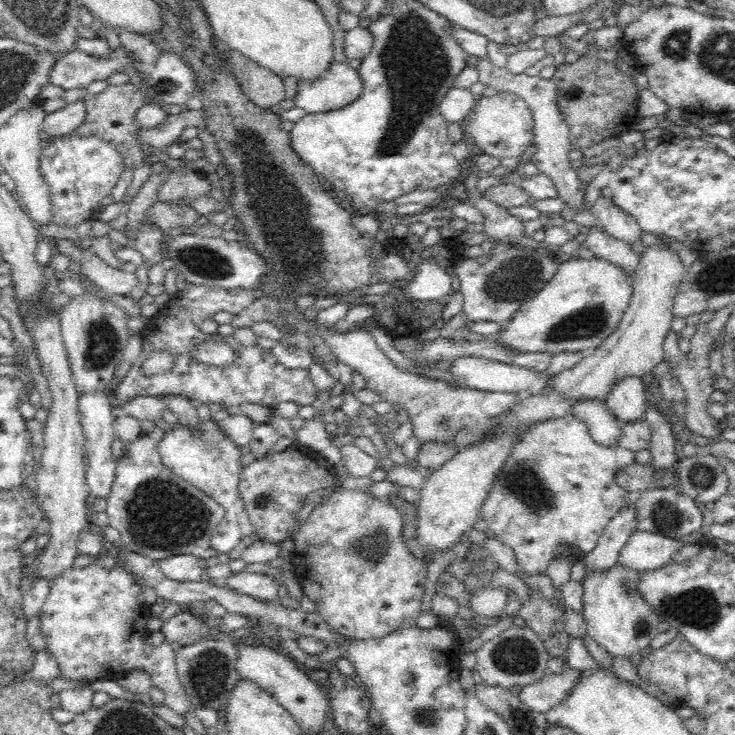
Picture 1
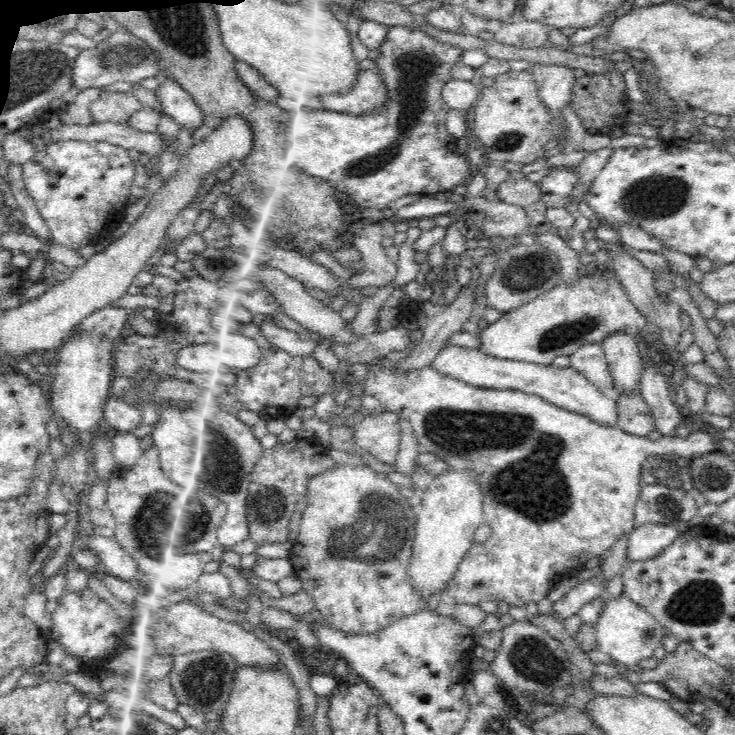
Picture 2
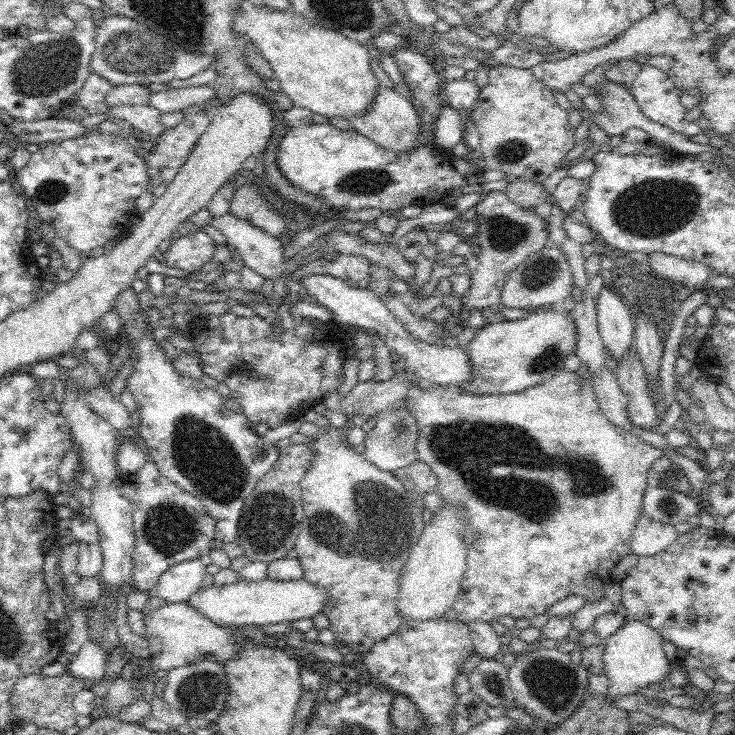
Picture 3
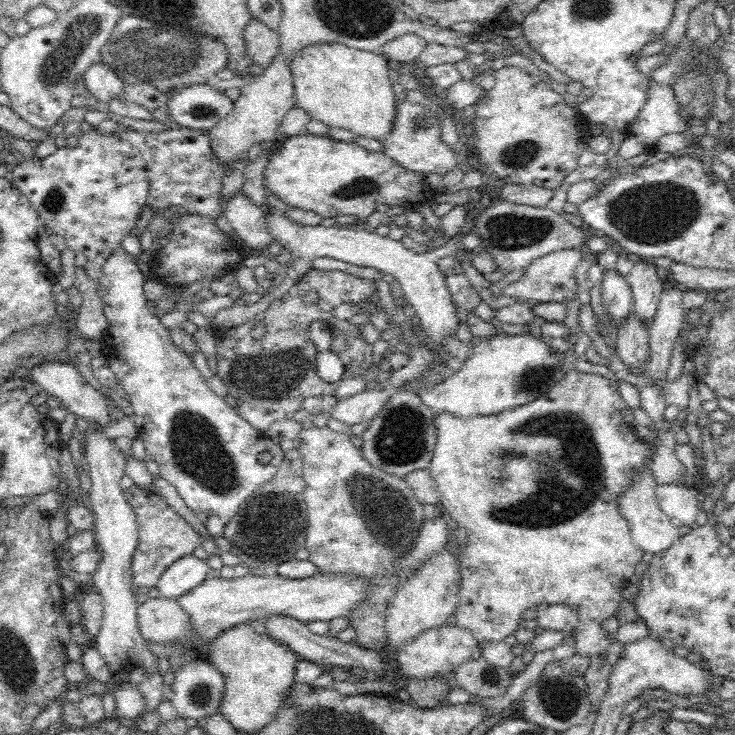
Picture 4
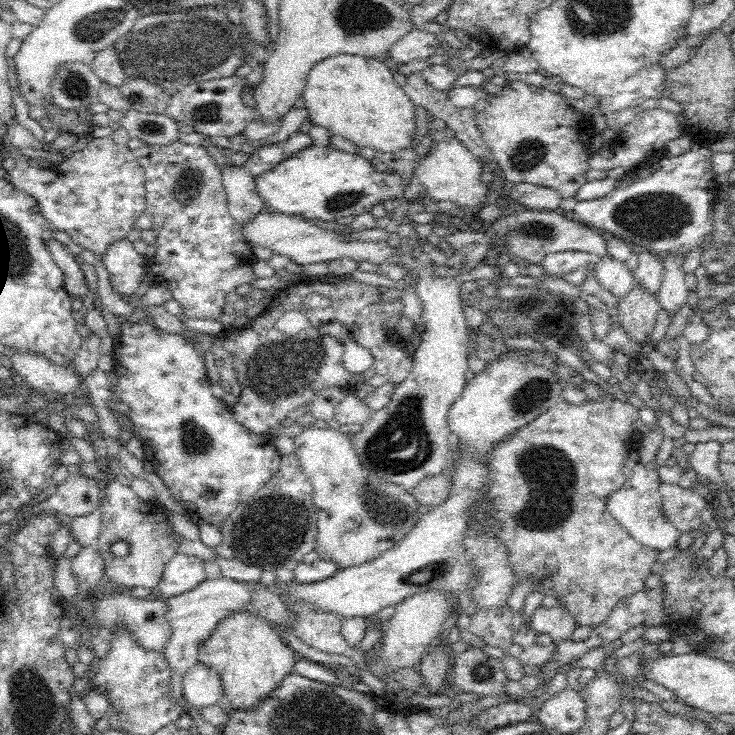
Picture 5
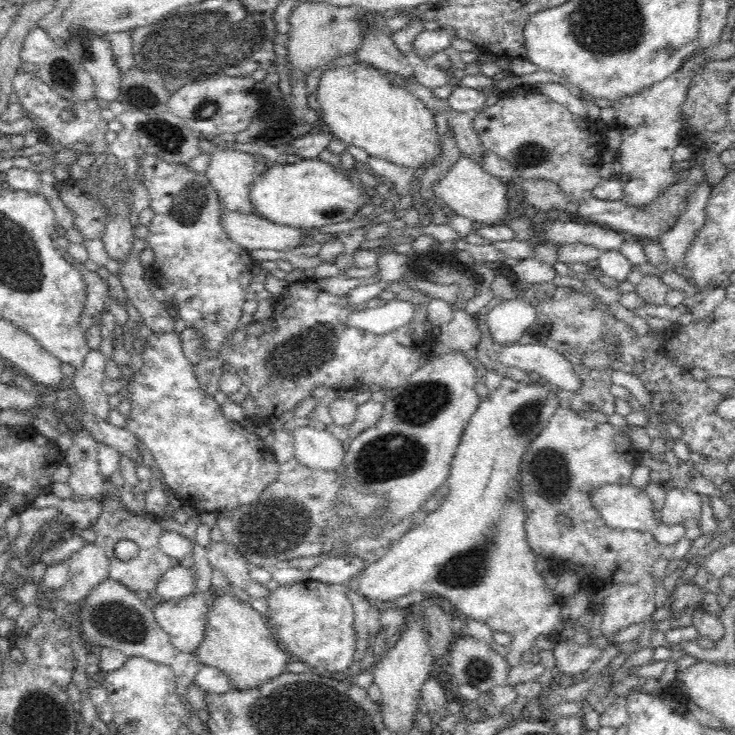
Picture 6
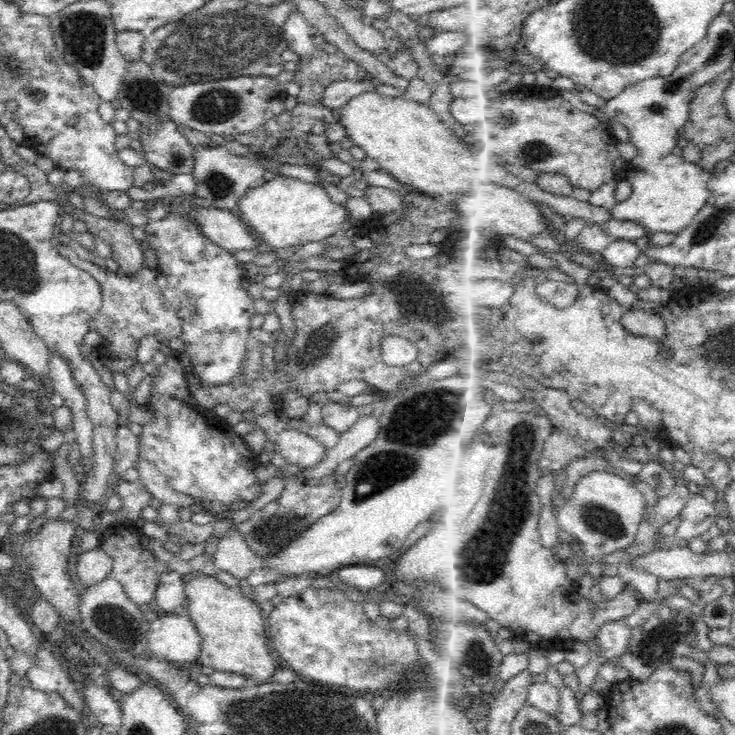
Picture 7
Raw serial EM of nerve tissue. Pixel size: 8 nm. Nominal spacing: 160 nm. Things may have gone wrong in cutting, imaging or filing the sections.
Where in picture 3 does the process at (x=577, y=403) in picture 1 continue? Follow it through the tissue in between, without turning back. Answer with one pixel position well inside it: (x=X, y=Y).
(x=446, y=367)

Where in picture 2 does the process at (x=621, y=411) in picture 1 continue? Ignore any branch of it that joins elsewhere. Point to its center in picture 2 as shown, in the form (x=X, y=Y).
(x=620, y=349)

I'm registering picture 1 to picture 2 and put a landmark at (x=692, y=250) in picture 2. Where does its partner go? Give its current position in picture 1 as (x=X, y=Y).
(x=691, y=255)

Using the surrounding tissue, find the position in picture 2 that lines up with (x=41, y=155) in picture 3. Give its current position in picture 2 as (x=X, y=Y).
(x=40, y=160)

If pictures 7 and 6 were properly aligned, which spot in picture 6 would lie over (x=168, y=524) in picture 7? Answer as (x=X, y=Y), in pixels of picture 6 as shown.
(x=168, y=519)

